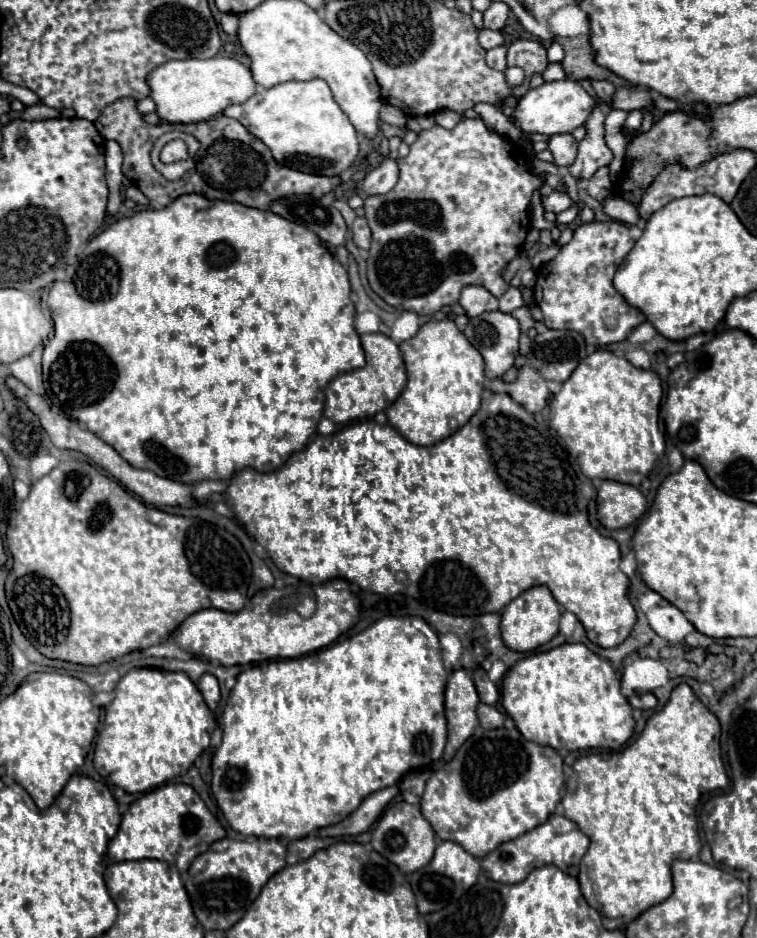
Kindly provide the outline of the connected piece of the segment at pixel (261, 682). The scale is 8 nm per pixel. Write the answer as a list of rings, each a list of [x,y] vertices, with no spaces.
[[[385,616],[375,624],[371,624],[369,628],[365,628],[363,632],[345,638],[341,642],[335,642],[327,648],[321,648],[313,654],[293,658],[293,660],[269,660],[253,668],[247,668],[237,676],[237,684],[225,702],[223,740],[211,762],[211,770],[213,770],[211,792],[221,812],[225,814],[229,826],[243,836],[263,836],[263,838],[285,836],[291,840],[299,840],[317,828],[325,828],[341,822],[361,804],[365,796],[397,784],[405,772],[437,762],[443,756],[445,740],[447,740],[445,708],[443,708],[445,682],[447,682],[447,670],[443,666],[439,637],[436,631],[419,616]]]

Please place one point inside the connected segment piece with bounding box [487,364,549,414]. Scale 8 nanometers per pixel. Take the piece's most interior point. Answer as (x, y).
(530, 390)

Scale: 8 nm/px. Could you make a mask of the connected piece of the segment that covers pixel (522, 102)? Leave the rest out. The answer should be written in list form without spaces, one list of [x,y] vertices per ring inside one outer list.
[[[559,80],[559,82],[549,82],[539,88],[531,88],[525,96],[519,98],[513,118],[515,124],[525,134],[543,134],[543,136],[555,136],[555,134],[569,134],[577,126],[583,126],[589,112],[593,108],[593,98],[575,82],[575,80]]]

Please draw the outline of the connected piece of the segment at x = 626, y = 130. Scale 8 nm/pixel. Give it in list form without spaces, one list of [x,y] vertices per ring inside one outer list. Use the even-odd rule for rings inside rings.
[[[641,110],[629,112],[629,116],[627,116],[625,124],[623,124],[623,134],[627,136],[627,134],[631,134],[631,132],[637,132],[639,126],[641,126],[641,118],[643,118],[643,112],[641,112]]]

